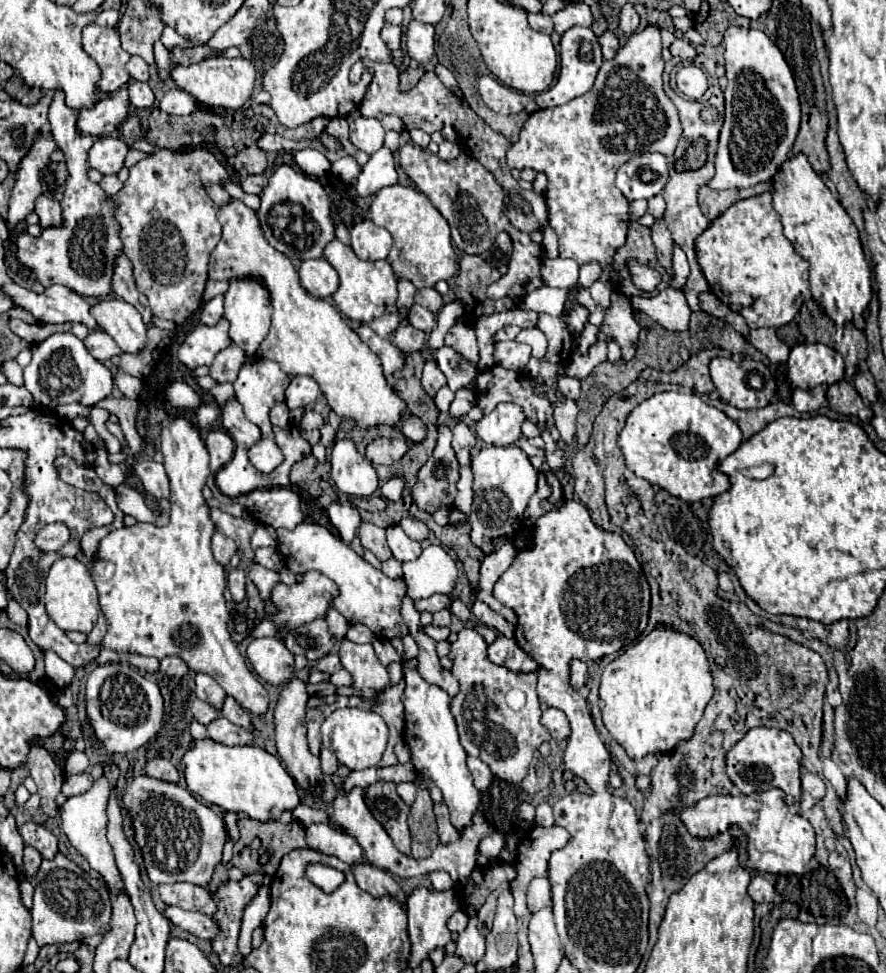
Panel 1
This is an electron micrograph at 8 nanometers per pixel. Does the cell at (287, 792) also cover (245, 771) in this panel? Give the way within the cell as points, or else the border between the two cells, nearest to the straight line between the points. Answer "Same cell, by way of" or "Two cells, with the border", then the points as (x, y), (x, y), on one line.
Same cell, by way of (267, 781)

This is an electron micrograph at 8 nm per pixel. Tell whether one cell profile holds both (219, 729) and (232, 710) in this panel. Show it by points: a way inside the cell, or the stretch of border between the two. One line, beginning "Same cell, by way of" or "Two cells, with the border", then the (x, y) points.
Two cells, with the border (222, 716), (225, 717), (225, 719), (231, 721), (231, 723), (235, 723), (235, 725), (240, 725), (241, 727), (246, 727), (247, 729), (253, 729)

